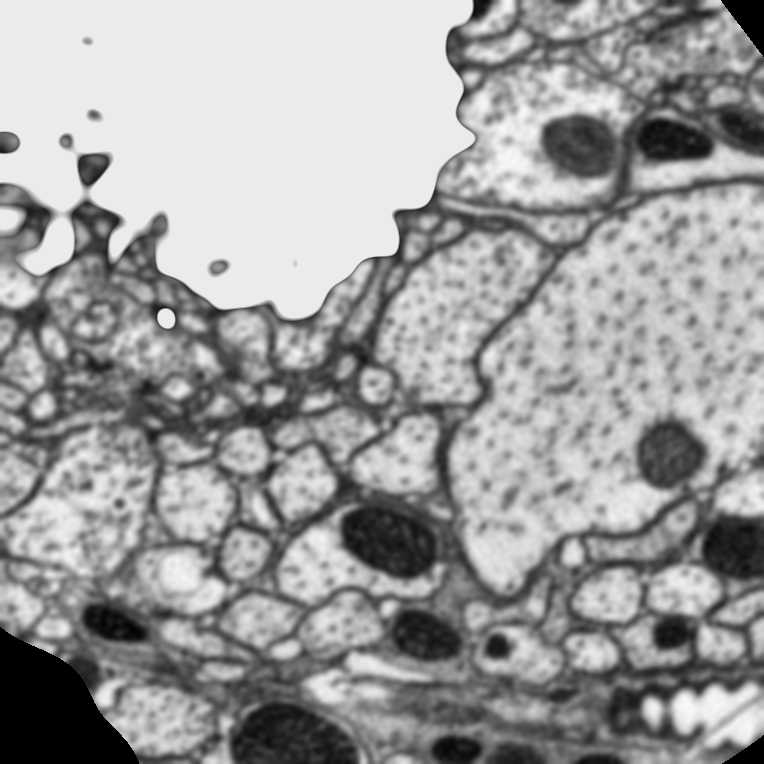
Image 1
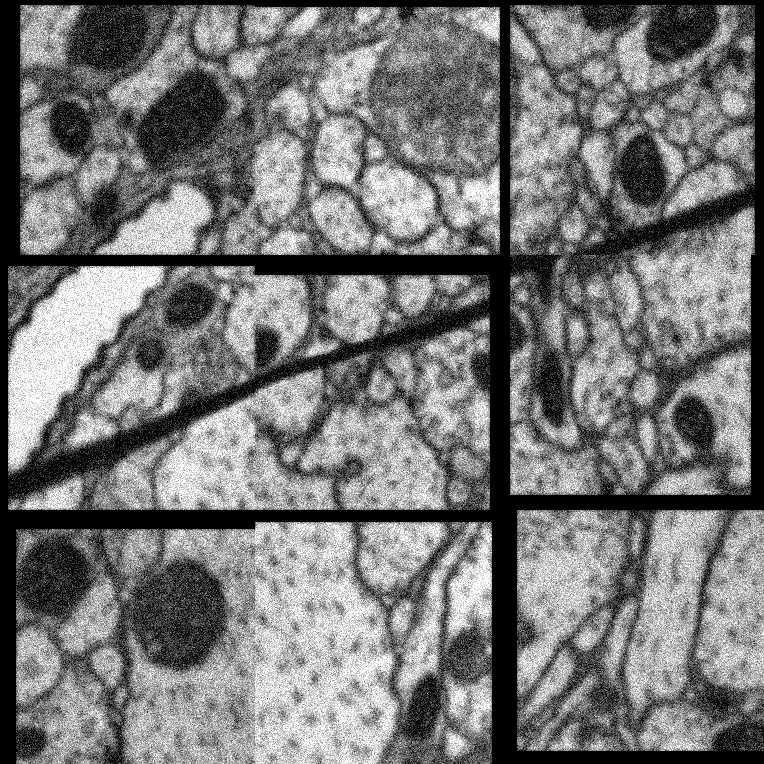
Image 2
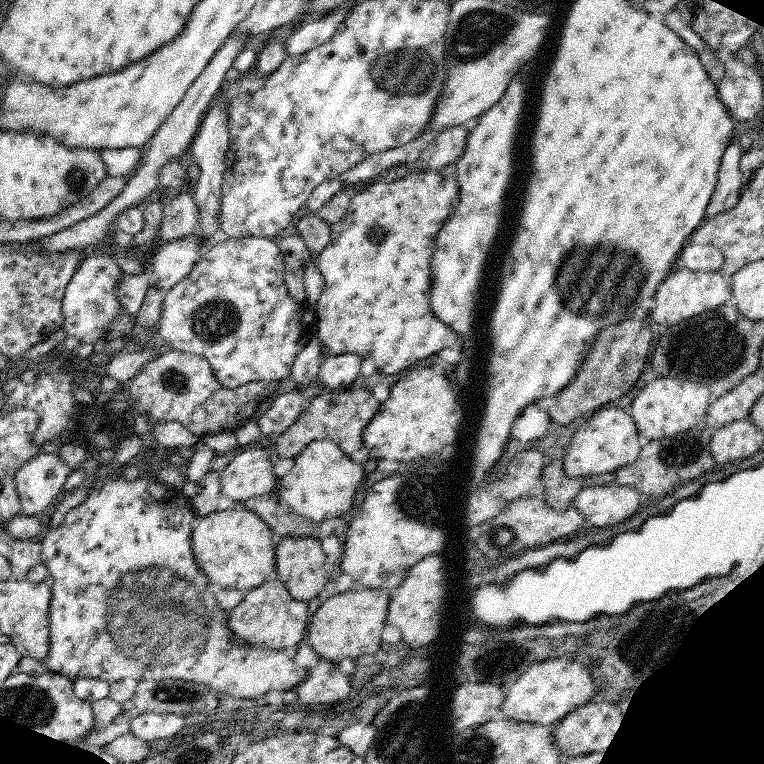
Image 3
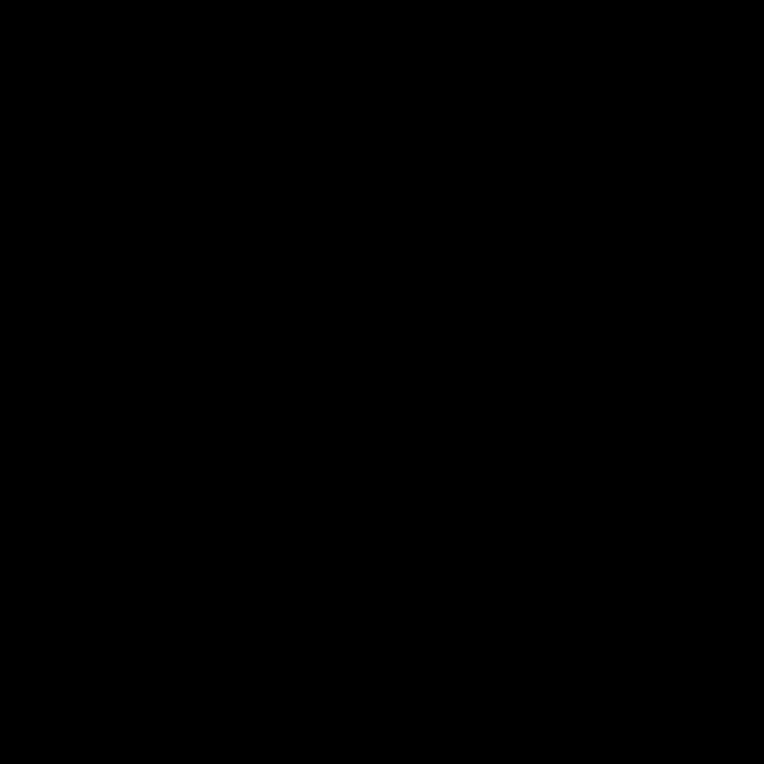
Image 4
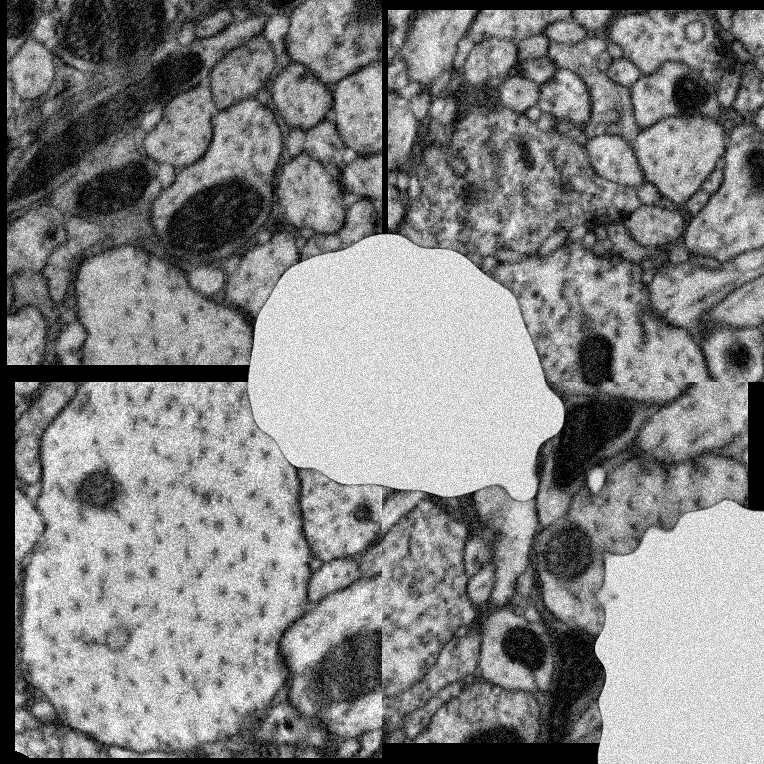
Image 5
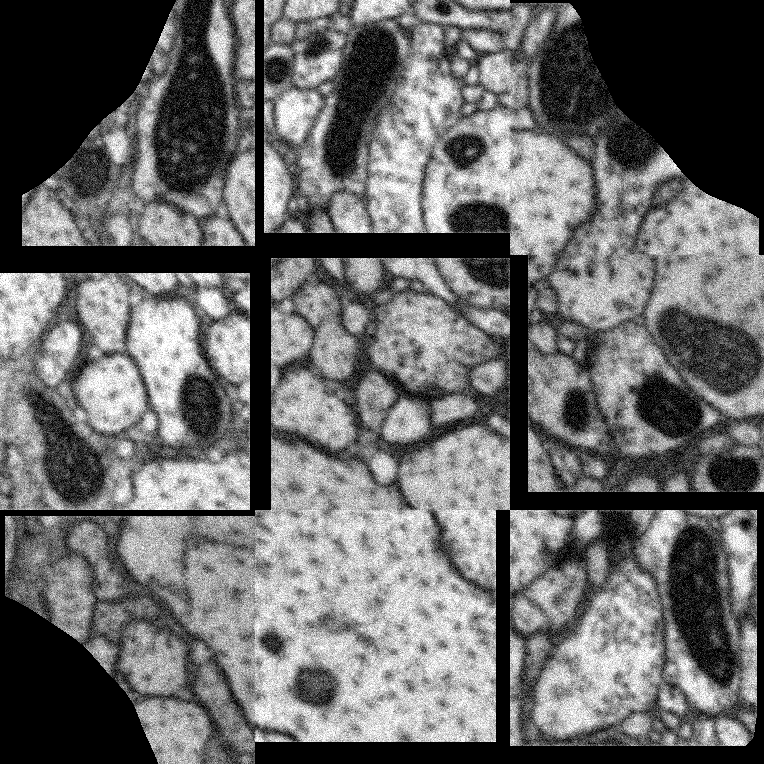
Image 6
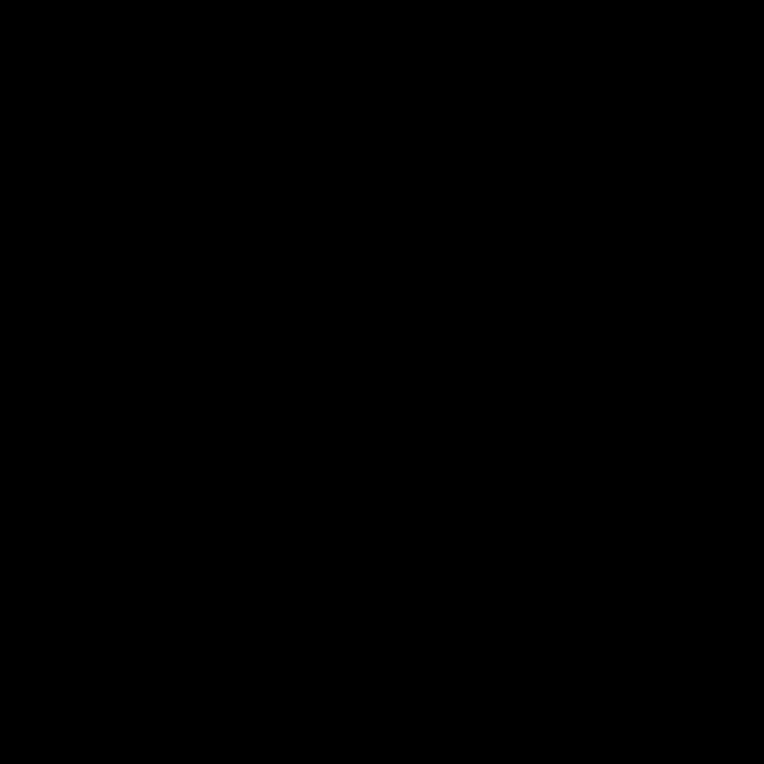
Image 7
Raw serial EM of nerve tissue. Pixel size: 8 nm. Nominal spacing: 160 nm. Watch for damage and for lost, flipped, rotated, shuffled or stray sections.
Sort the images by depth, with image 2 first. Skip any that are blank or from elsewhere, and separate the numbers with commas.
2, 3, 1, 5, 6

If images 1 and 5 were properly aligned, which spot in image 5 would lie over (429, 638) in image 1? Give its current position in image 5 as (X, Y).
(113, 194)

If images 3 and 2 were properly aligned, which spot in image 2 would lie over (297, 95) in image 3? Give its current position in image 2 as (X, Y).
(559, 581)

